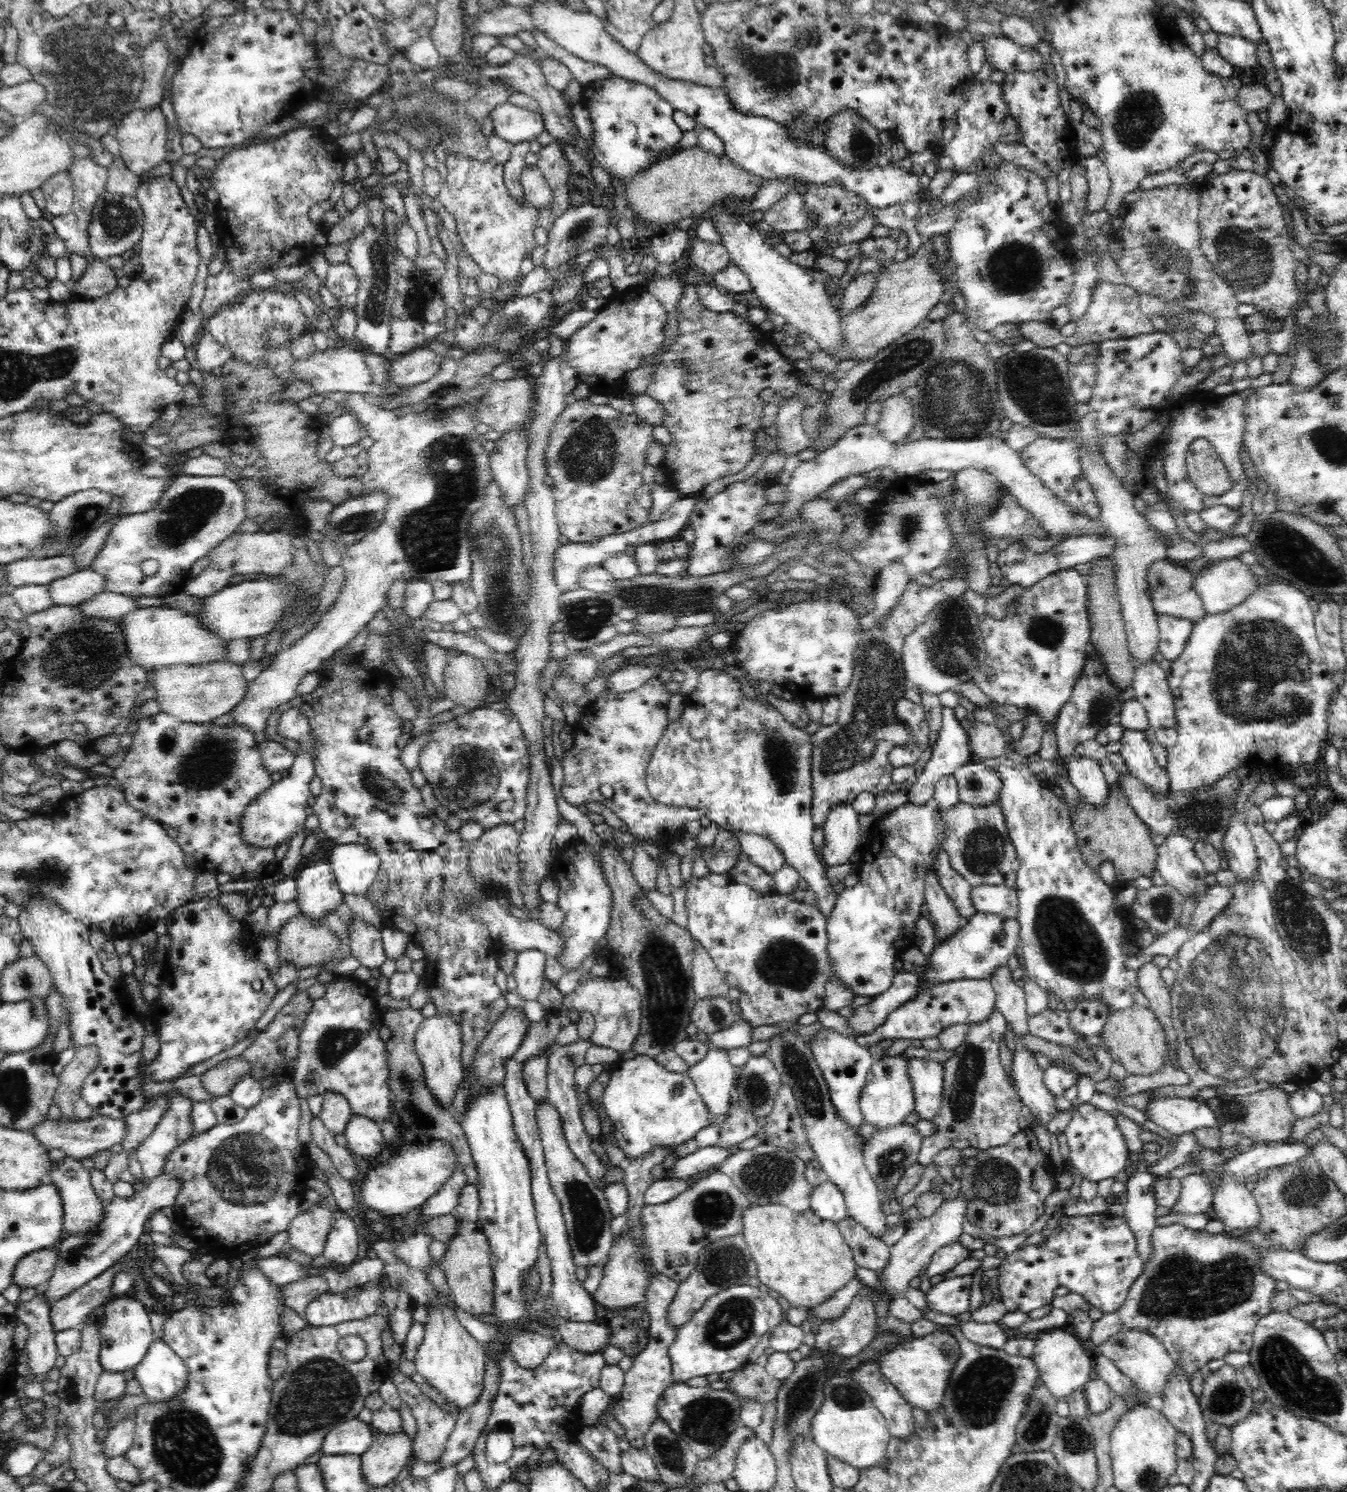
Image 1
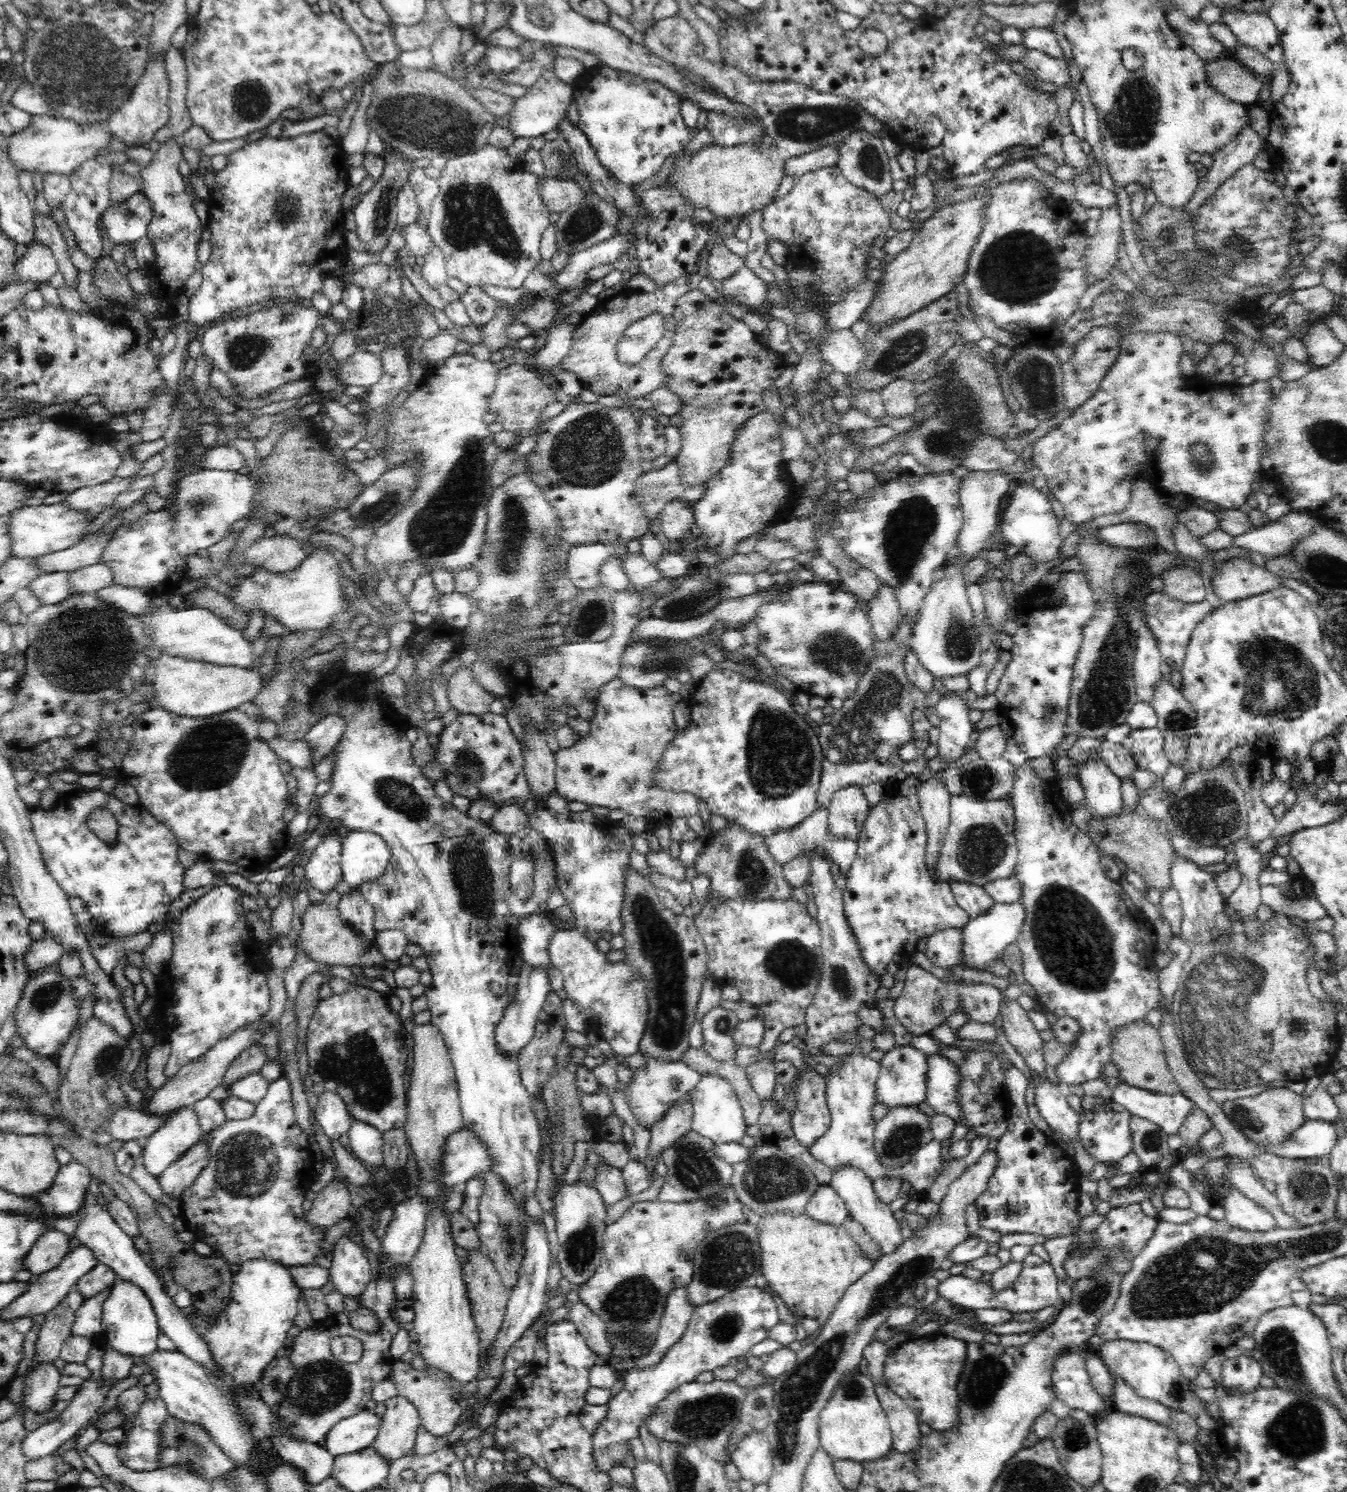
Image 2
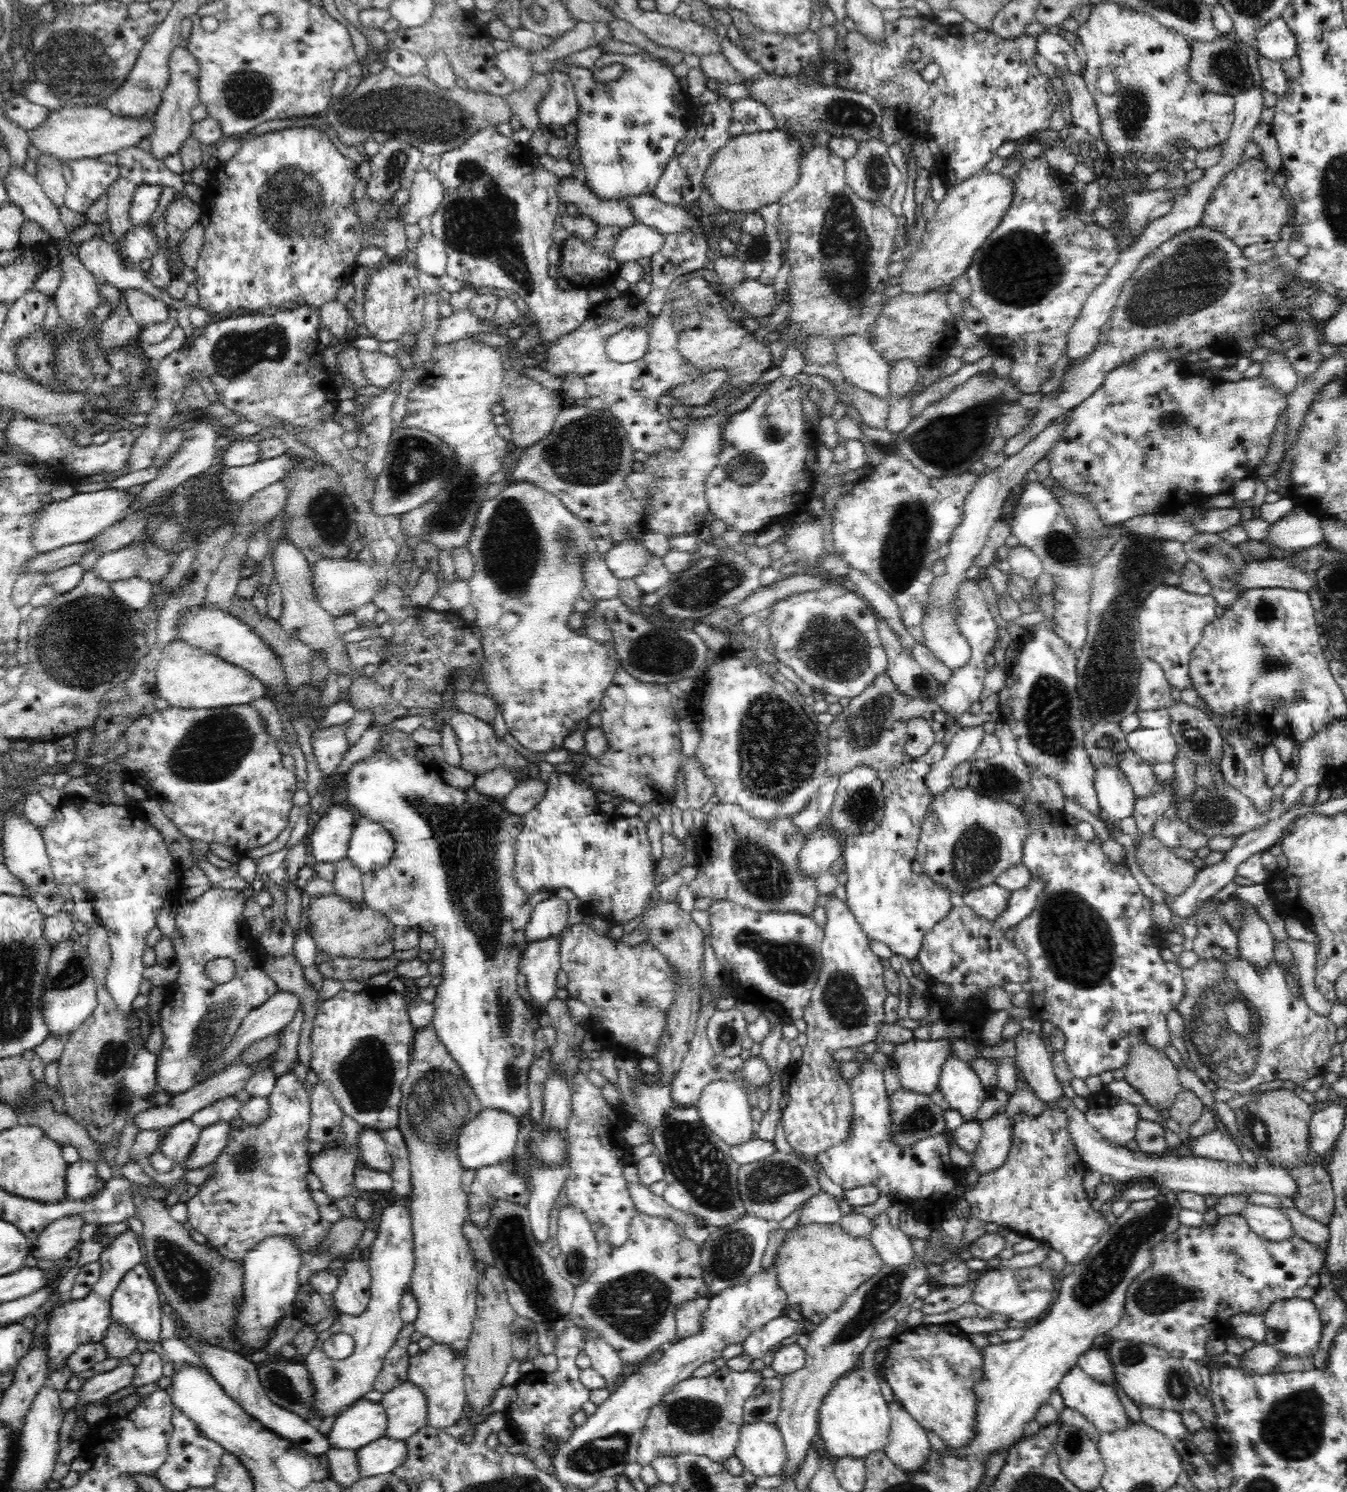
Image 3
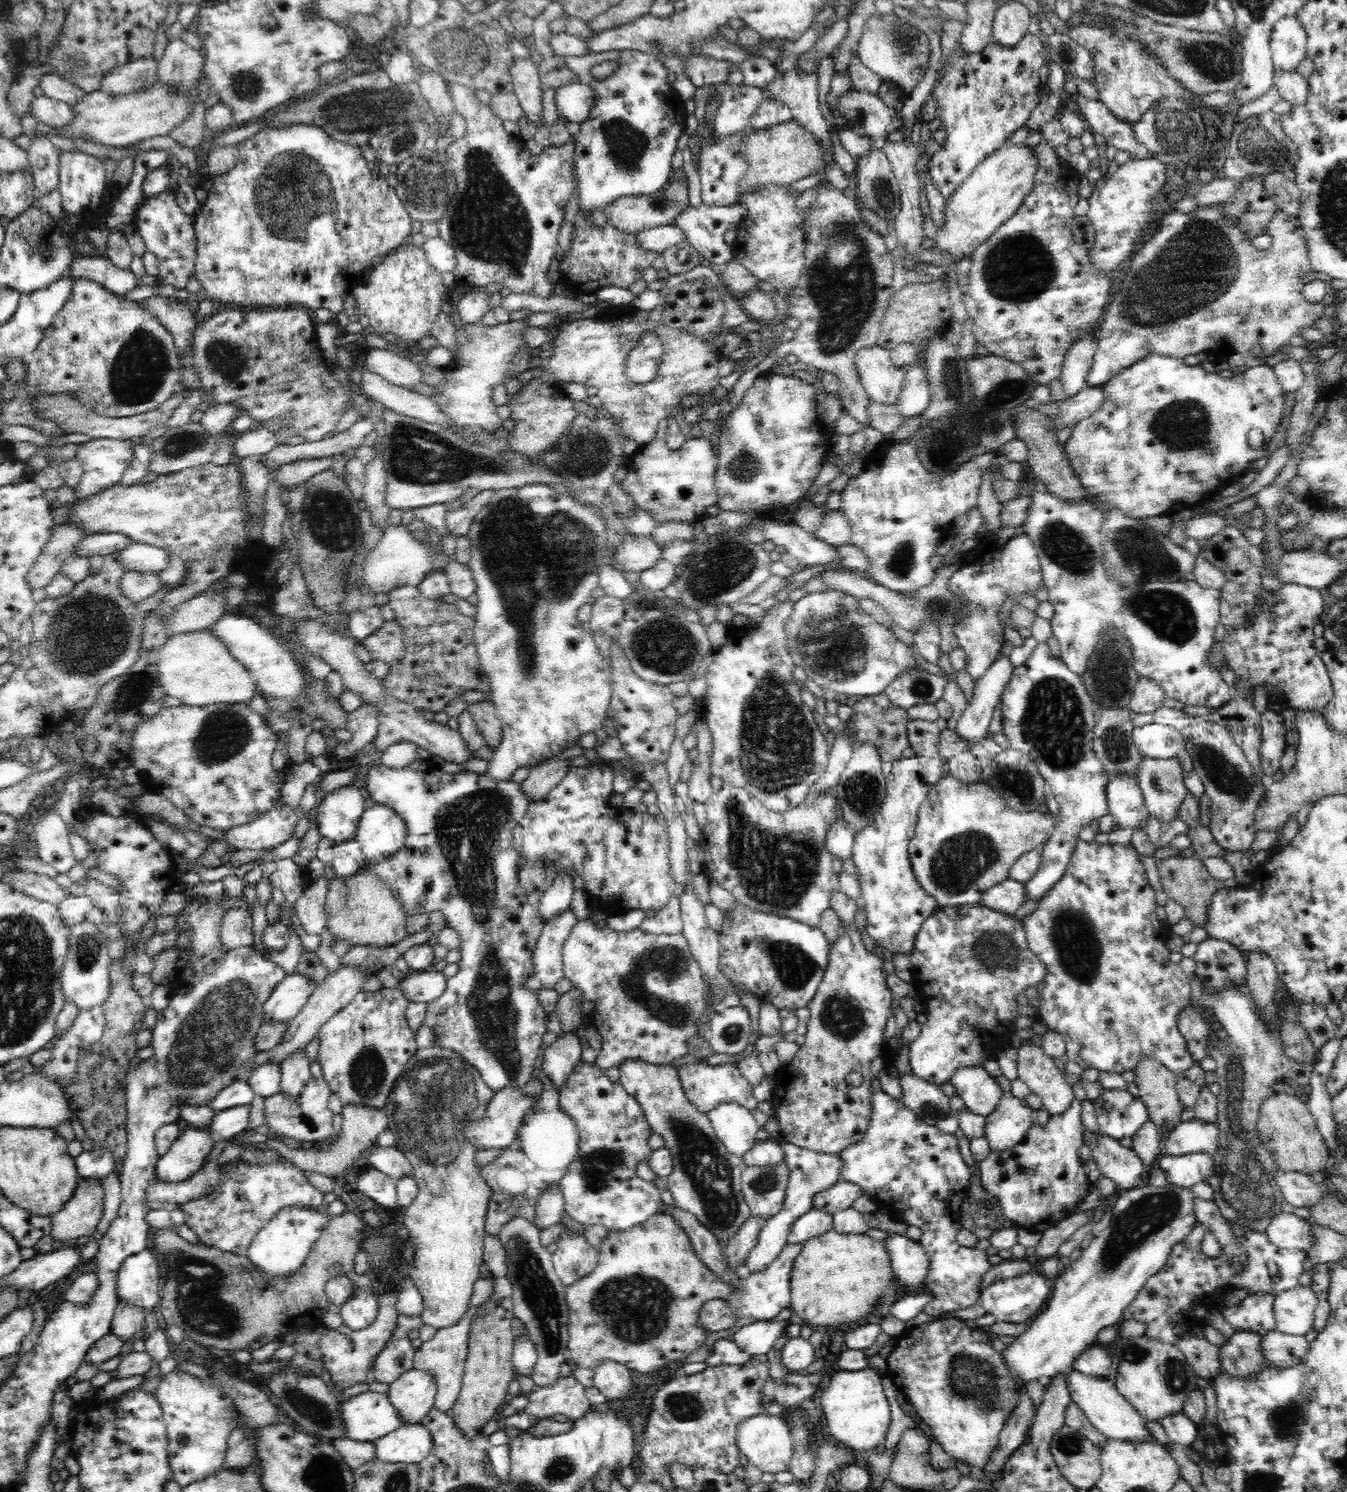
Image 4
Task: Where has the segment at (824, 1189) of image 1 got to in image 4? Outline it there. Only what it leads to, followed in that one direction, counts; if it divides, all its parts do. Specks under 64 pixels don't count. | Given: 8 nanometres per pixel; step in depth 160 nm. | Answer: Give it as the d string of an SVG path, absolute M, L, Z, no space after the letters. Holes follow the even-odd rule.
M811 1209L792 1224L787 1236L788 1244L800 1244L818 1234L833 1229L833 1214Z

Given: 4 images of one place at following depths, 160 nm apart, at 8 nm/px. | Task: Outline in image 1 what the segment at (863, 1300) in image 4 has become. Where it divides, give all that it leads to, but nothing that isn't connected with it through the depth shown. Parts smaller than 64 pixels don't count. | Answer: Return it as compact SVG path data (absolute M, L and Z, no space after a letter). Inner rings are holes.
M756 1204L750 1206L743 1215L742 1234L746 1239L752 1259L756 1263L757 1276L762 1284L778 1292L785 1306L794 1308L814 1308L826 1302L834 1292L844 1288L856 1275L858 1267L854 1261L854 1251L844 1241L839 1226L834 1221L822 1220L811 1210L796 1213L776 1204Z

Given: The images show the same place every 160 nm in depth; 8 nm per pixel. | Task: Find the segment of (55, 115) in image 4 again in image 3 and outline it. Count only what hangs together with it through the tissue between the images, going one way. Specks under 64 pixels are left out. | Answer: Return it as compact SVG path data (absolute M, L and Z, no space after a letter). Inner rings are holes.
M20 94L4 102L4 106L5 116L27 131L40 127L51 113L44 106L27 102Z

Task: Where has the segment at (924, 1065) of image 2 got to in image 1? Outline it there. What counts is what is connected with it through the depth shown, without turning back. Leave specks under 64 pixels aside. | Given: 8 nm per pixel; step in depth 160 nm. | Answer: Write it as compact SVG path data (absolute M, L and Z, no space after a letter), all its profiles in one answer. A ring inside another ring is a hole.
M906 1055L886 1056L882 1060L874 1061L866 1085L860 1092L858 1105L864 1117L864 1124L868 1123L876 1131L886 1127L893 1127L904 1121L904 1118L914 1111L914 1091L908 1073L909 1058Z

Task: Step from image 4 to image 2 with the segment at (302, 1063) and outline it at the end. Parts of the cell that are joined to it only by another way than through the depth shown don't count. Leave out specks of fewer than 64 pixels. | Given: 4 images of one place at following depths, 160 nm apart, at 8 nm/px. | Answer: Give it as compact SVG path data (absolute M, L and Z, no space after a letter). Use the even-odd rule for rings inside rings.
M283 1077L274 1080L264 1098L257 1102L250 1118L226 1120L212 1132L204 1133L200 1139L204 1139L210 1147L210 1160L180 1196L180 1216L186 1222L185 1229L194 1234L195 1240L220 1251L221 1257L229 1264L240 1265L246 1260L259 1258L289 1267L314 1264L314 1260L322 1254L320 1242L325 1236L320 1227L312 1227L306 1221L307 1214L302 1204L311 1195L310 1186L316 1181L314 1164L318 1160L312 1154L306 1131L296 1120L290 1081Z

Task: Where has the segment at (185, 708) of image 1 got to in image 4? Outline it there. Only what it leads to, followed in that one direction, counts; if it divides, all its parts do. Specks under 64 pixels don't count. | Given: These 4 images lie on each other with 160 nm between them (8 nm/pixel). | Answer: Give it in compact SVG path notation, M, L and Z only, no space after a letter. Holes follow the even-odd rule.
M208 629L173 633L159 650L157 666L161 690L188 706L250 703L258 689L248 669L232 656L226 645Z

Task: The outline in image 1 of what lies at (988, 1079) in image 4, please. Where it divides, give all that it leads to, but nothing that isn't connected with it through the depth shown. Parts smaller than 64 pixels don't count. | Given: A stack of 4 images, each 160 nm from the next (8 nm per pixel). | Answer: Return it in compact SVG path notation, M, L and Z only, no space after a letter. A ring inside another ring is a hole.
M912 1058L908 1073L914 1091L914 1112L922 1120L932 1120L940 1112L944 1085L943 1064L936 1060Z

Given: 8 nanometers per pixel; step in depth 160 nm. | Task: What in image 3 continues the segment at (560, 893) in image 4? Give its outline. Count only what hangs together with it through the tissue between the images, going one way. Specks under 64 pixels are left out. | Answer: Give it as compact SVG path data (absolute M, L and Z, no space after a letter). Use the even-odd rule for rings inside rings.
M552 892L546 900L537 904L531 914L530 922L527 925L529 944L560 935L569 925L567 918L568 901L560 899Z

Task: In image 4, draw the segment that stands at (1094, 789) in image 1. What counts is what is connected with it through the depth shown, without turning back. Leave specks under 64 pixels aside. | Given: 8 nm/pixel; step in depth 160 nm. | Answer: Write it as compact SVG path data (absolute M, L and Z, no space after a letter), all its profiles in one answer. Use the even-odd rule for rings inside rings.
M1129 774L1110 775L1106 786L1108 810L1117 824L1125 829L1144 829L1151 814L1145 808L1144 795L1136 777Z

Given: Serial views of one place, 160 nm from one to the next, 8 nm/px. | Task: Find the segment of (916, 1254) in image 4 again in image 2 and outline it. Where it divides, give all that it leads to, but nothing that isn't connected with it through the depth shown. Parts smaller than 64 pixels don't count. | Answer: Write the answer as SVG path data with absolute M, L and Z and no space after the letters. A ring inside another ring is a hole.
M851 1164L830 1169L832 1169L832 1176L829 1184L842 1198L848 1208L849 1217L858 1221L866 1229L866 1232L876 1241L882 1255L892 1254L902 1244L904 1237L900 1233L898 1221L894 1218L894 1212L890 1210L889 1204L880 1202L873 1191L872 1180Z

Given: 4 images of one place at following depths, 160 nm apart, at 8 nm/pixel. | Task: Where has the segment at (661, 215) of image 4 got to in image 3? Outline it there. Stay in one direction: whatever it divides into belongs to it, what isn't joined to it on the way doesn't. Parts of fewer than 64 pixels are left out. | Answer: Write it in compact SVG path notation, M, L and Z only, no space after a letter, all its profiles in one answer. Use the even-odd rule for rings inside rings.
M578 175L565 177L558 184L558 195L564 204L575 204L581 214L591 218L598 226L628 228L636 224L626 199L603 199L596 196Z

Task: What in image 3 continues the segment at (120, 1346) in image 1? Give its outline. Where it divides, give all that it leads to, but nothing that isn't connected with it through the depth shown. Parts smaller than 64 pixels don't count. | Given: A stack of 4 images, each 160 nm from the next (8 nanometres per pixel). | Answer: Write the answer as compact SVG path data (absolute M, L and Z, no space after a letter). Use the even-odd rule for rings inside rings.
M144 1262L136 1264L124 1275L111 1297L112 1323L122 1323L126 1329L130 1329L132 1335L136 1335L138 1342L148 1340L156 1343L158 1341L160 1316L163 1314L163 1297Z

